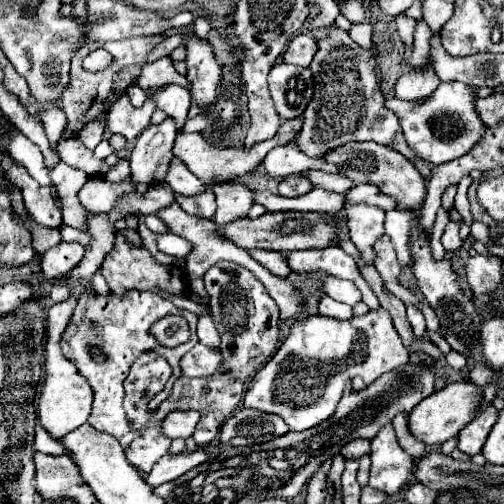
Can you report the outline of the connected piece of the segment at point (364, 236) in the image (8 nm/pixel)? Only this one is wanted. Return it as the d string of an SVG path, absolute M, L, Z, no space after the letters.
M345 203L345 219L351 233L351 241L363 253L363 259L373 261L373 243L383 235L385 211L365 203Z

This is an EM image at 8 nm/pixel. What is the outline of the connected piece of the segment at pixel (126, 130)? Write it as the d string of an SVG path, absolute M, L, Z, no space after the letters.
M147 91L147 99L143 107L133 107L129 103L127 93L123 93L111 107L109 107L109 119L107 119L107 133L119 133L125 139L137 139L143 129L149 127L149 119L153 111L157 109L153 103L155 91Z

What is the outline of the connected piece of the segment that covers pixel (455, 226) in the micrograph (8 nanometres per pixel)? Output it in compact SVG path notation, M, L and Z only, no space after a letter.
M453 221L447 223L445 233L441 235L441 243L445 251L451 251L451 253L459 253L463 249L463 239L459 237L459 223L453 223Z

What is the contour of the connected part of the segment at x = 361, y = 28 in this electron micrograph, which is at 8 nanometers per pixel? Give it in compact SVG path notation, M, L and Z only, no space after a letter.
M355 23L353 27L351 27L351 31L349 31L349 35L351 35L351 39L361 47L361 49L371 49L373 45L372 41L372 25L369 23Z

